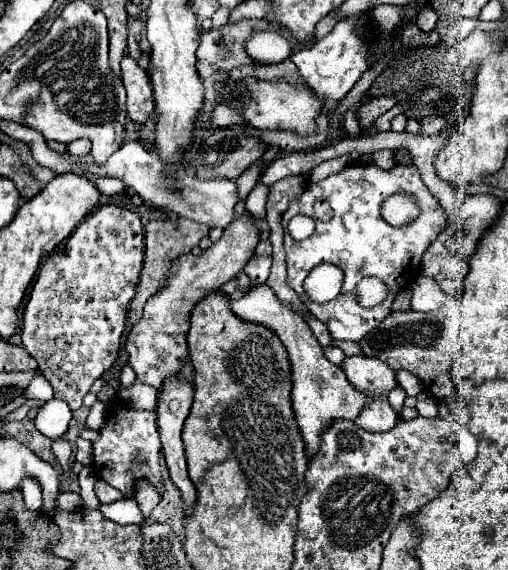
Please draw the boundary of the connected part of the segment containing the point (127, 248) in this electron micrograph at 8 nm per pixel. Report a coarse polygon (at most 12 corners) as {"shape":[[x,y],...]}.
{"shape":[[101,206],[41,264],[21,344],[81,408],[113,366],[143,224]]}

